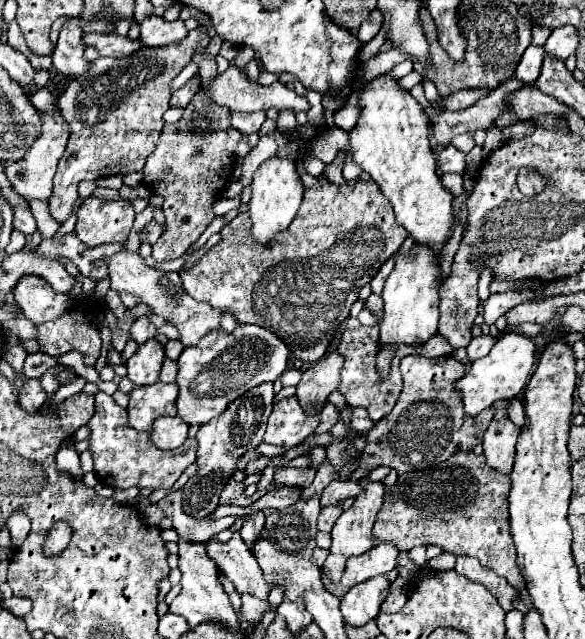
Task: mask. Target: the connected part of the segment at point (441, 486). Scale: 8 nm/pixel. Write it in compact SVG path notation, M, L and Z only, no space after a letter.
M463 451L443 461L443 465L399 475L397 483L385 491L373 533L379 541L391 541L401 551L417 545L439 545L455 555L477 557L481 565L523 589L525 581L515 563L517 553L509 533L509 491L509 475L495 473L483 455Z

